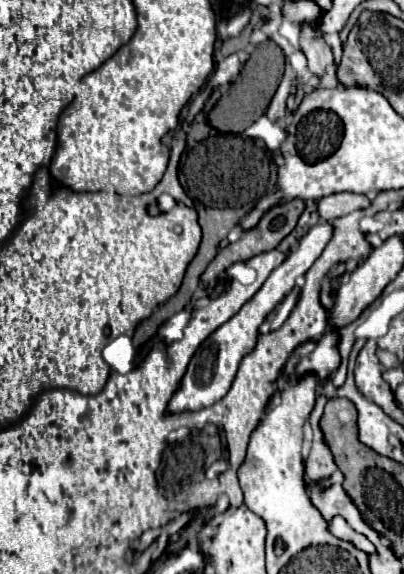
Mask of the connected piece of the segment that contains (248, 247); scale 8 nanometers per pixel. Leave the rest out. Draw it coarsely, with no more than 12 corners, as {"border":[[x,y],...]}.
{"border":[[302,200],[272,206],[252,232],[222,248],[202,274],[222,270],[274,248],[294,230]]}

